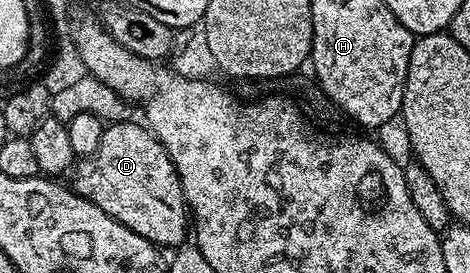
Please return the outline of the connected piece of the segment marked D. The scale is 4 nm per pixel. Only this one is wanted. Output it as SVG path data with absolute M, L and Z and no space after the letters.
M134 120L107 123L100 138L100 146L96 146L90 156L81 157L73 165L73 174L74 177L68 180L68 184L77 196L88 198L93 204L100 206L104 214L116 218L116 222L128 226L128 230L136 230L140 238L148 238L148 242L163 250L174 250L187 243L188 209L182 193L182 183L180 178L174 175L174 164L166 153L166 147L154 137L145 123Z

